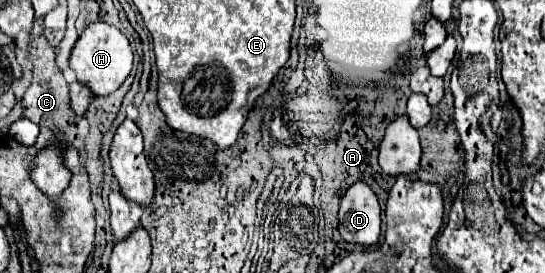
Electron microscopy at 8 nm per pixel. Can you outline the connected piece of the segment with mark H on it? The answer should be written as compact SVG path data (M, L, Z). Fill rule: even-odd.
M95 22L89 24L77 38L69 56L69 68L77 74L77 82L85 84L93 96L107 96L115 92L131 74L133 50L129 46L129 40L115 26Z

